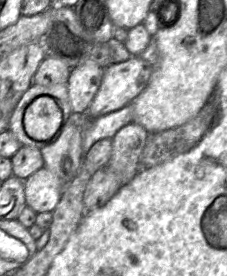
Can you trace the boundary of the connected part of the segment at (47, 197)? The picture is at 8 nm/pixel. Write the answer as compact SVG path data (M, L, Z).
M42 167L24 180L25 203L36 213L52 212L62 195L59 177Z

